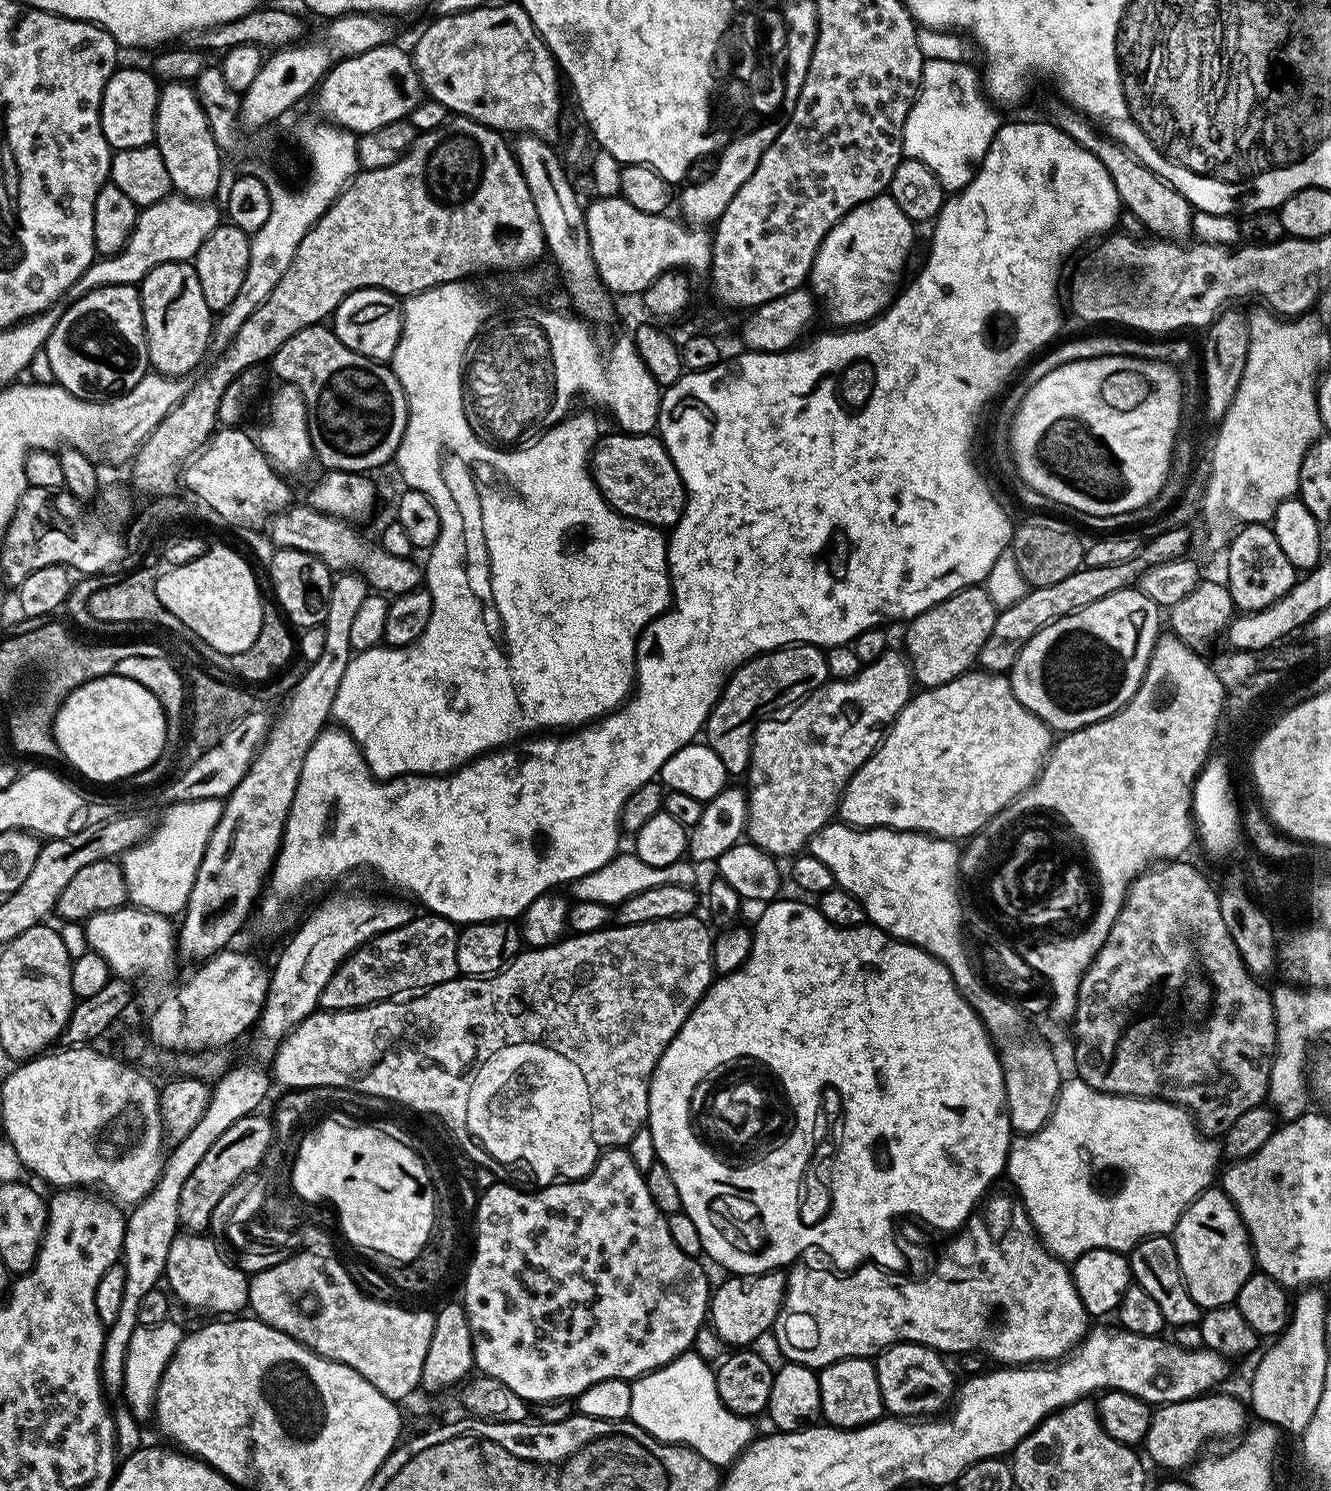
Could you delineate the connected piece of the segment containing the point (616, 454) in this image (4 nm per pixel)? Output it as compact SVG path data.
M652 434L615 435L601 435L590 457L592 481L604 495L604 500L613 510L631 520L641 520L643 524L652 524L661 530L675 528L684 513L686 493L682 478L664 448L664 441Z

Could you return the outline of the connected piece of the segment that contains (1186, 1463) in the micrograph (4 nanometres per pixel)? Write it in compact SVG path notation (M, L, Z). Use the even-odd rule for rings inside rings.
M1216 1395L1194 1396L1190 1400L1157 1407L1153 1411L1150 1430L1142 1445L1146 1456L1148 1451L1147 1459L1149 1461L1152 1459L1160 1468L1187 1469L1195 1464L1201 1453L1205 1451L1203 1448L1207 1440L1220 1440L1223 1436L1239 1437L1249 1423L1245 1401L1243 1404L1232 1396Z

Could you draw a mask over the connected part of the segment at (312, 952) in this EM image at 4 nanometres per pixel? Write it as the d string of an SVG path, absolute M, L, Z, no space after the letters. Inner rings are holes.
M340 892L322 901L305 918L304 925L289 938L276 965L270 968L266 1002L260 1011L260 1019L254 1025L255 1031L260 1031L261 1038L269 1046L279 1044L310 1013L320 1008L320 995L322 990L326 990L326 982L330 982L346 957L375 936L414 919L413 905L404 900L387 900L384 896L367 896L364 892Z

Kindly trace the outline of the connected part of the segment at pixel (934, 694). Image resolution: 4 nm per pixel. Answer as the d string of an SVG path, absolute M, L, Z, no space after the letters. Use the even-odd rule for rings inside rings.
M983 670L966 671L942 686L926 688L913 695L906 707L896 716L896 721L881 740L876 753L853 774L845 786L838 805L839 819L852 828L893 828L899 832L927 832L929 836L941 836L943 840L963 841L965 838L975 836L981 828L985 828L999 812L1003 812L1009 804L1014 803L1026 792L1032 781L1040 777L1040 769L1044 767L1044 761L1048 759L1053 743L1054 736L1048 725L1043 724L1034 713L1026 710L1026 706L1018 702L1011 679L1007 675Z

